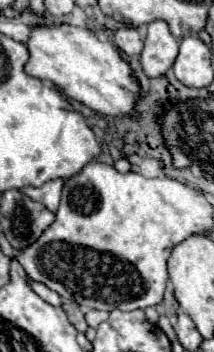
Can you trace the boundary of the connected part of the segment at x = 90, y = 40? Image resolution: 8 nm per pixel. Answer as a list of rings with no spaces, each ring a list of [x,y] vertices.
[[[36,24],[30,28],[30,36],[26,40],[26,48],[30,58],[24,70],[30,76],[40,80],[50,80],[58,88],[62,88],[70,98],[86,104],[88,108],[100,114],[124,114],[132,112],[136,92],[140,90],[134,82],[130,66],[120,58],[118,50],[110,42],[102,42],[88,28],[78,28],[64,24]]]

